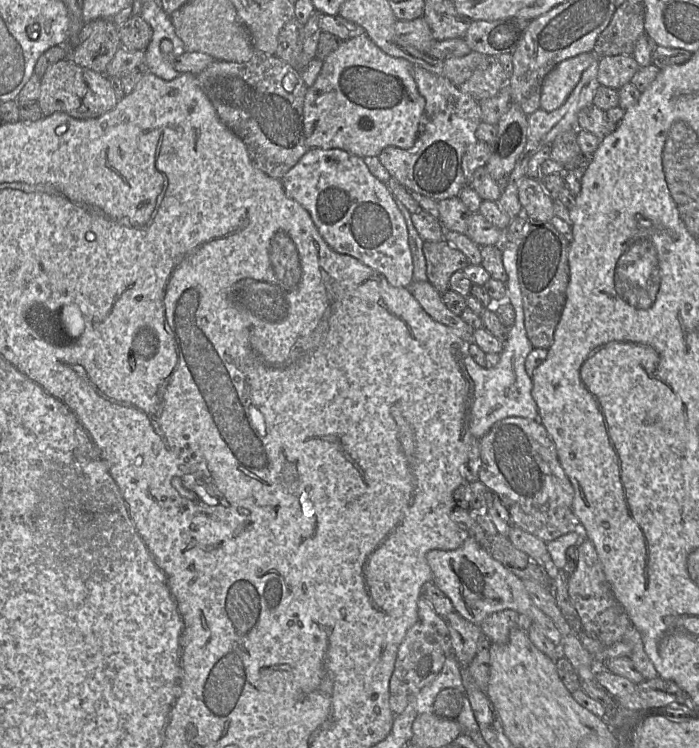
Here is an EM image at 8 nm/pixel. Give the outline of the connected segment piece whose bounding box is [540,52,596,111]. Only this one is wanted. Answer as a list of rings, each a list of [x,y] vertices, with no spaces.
[[[584,52],[557,64],[543,80],[540,107],[553,111],[562,106],[595,58],[593,52]]]

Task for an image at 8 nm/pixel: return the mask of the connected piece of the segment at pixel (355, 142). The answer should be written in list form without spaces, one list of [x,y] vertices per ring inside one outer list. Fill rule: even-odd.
[[[365,34],[342,41],[323,61],[303,104],[303,133],[311,148],[342,149],[361,158],[377,156],[389,146],[410,149],[425,108],[413,78],[414,65],[383,52]]]

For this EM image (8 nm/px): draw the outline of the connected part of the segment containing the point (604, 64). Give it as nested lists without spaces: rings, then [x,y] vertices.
[[[619,54],[599,59],[597,79],[600,85],[620,89],[630,82],[640,65],[632,55]]]

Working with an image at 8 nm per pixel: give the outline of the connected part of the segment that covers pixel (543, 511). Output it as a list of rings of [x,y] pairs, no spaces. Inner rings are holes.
[[[522,417],[502,419],[479,439],[479,448],[479,481],[498,496],[514,526],[545,543],[573,531],[580,534],[579,520],[573,512],[574,488],[559,462],[551,437],[539,420]]]

